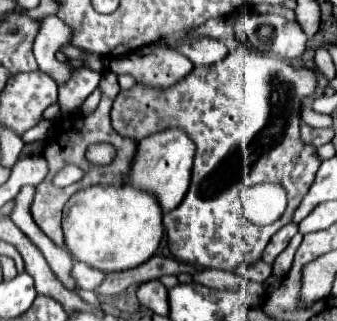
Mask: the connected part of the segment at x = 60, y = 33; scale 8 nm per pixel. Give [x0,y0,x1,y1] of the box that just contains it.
[33,16,75,86]

